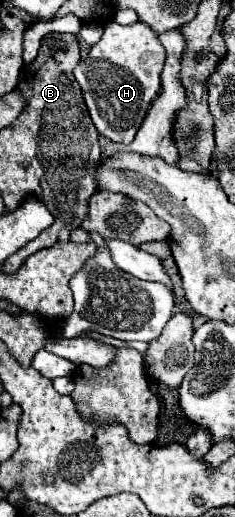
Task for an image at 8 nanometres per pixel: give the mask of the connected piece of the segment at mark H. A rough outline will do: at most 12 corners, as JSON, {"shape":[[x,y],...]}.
{"shape":[[141,21],[105,23],[75,69],[93,125],[133,141],[165,55]]}

